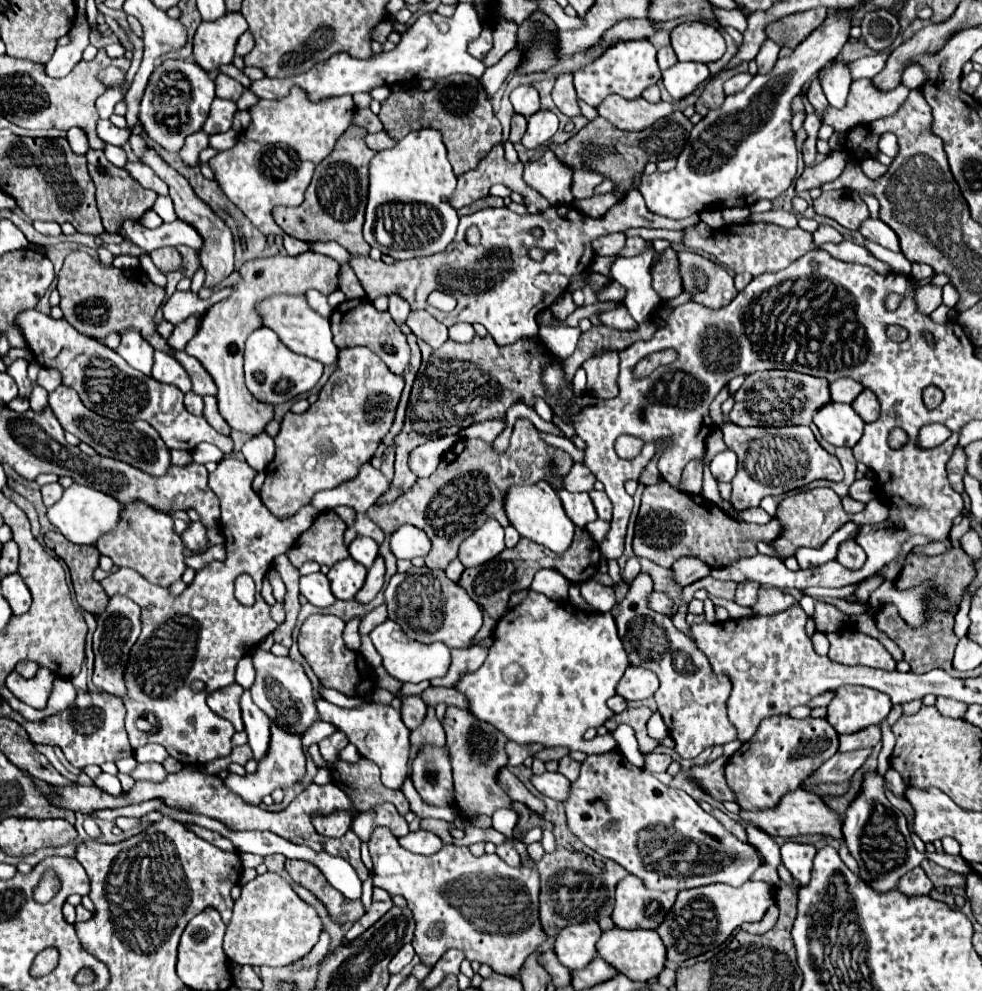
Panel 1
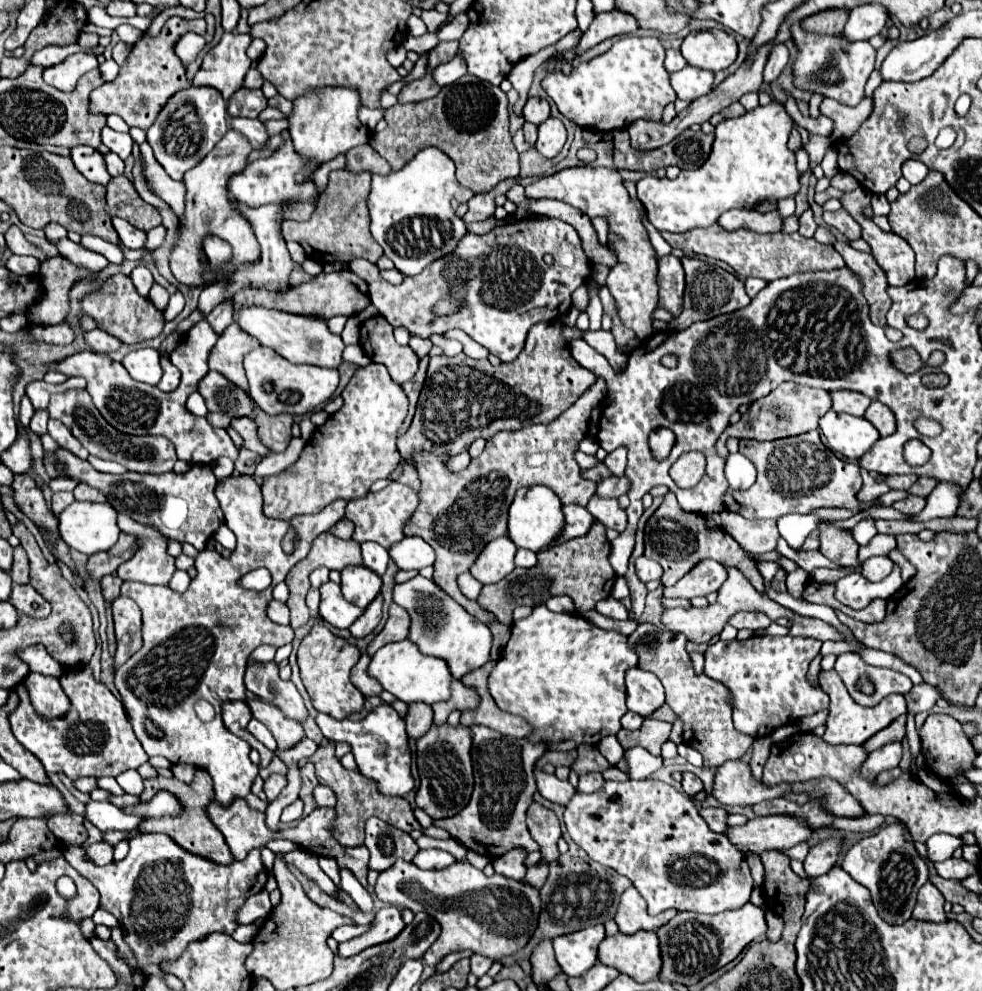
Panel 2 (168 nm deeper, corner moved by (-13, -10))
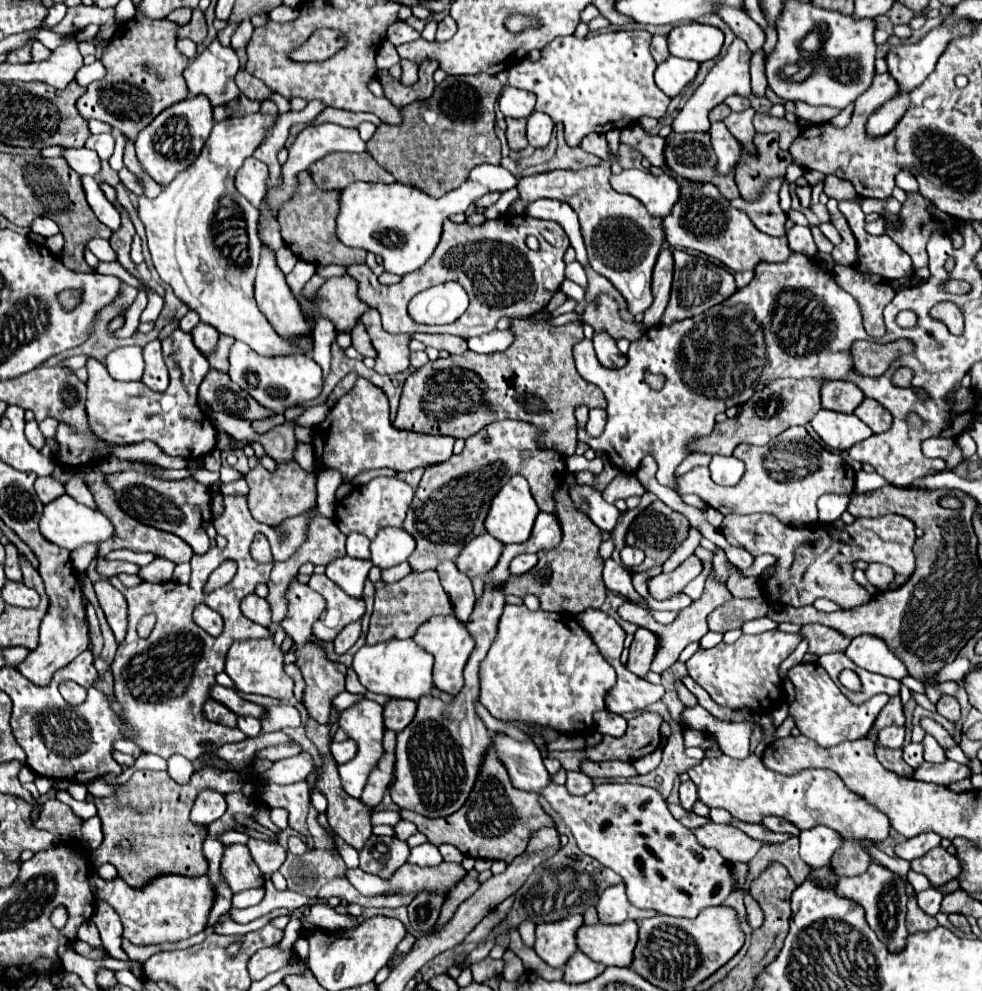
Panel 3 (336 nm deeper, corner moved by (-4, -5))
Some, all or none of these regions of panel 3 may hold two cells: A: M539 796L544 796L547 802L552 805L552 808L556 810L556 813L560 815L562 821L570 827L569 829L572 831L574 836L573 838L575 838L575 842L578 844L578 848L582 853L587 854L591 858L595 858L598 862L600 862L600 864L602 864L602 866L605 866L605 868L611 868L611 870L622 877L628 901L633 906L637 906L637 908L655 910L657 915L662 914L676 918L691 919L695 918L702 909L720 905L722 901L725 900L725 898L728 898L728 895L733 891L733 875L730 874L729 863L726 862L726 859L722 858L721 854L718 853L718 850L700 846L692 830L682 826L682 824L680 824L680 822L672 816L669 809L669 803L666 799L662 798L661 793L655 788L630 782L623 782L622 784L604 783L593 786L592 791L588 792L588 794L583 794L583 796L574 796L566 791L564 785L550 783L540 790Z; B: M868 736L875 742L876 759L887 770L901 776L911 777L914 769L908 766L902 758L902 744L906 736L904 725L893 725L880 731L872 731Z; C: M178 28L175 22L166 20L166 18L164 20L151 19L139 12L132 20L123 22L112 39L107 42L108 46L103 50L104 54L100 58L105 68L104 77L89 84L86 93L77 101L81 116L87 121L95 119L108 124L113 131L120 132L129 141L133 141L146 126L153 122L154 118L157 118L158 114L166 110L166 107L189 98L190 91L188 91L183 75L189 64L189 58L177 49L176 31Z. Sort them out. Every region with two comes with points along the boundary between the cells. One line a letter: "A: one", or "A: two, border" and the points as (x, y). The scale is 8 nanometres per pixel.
A: one
B: two, border (879, 731), (878, 743), (880, 745), (886, 748), (901, 749)
C: one

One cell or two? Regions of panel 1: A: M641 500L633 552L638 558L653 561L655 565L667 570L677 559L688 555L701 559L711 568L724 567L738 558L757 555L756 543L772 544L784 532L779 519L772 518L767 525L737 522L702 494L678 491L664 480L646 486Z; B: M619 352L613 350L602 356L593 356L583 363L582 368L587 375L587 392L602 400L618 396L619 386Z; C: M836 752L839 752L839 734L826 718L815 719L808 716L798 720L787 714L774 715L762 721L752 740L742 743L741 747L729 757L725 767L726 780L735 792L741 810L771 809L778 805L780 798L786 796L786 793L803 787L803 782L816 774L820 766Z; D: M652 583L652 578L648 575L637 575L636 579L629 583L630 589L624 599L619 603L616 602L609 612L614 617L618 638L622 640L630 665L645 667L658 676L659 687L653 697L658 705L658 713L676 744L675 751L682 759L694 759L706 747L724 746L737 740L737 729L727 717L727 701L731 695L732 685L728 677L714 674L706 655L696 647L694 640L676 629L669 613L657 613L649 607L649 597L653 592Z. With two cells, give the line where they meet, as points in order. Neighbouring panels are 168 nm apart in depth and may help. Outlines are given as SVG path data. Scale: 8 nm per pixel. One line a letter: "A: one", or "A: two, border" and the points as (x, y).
A: one
B: one
C: one
D: one

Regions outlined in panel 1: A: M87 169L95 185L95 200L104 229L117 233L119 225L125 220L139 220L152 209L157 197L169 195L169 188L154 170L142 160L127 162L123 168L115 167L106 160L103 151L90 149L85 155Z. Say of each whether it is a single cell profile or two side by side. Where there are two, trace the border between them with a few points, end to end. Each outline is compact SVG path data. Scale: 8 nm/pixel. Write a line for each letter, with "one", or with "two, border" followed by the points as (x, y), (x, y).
A: two, border (122, 168), (143, 188), (150, 188), (158, 195)

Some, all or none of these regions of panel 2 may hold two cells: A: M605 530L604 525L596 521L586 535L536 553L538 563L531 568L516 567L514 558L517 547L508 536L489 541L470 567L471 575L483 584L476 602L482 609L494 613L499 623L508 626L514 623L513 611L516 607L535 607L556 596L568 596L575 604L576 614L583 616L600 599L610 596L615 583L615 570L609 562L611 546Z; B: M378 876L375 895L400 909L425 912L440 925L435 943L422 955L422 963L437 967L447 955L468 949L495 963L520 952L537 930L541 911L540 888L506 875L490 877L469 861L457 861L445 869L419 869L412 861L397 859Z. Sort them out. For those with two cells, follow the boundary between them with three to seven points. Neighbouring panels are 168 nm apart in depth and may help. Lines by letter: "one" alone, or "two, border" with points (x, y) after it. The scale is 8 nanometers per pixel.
A: two, border (515, 568), (496, 582), (483, 585)
B: one

